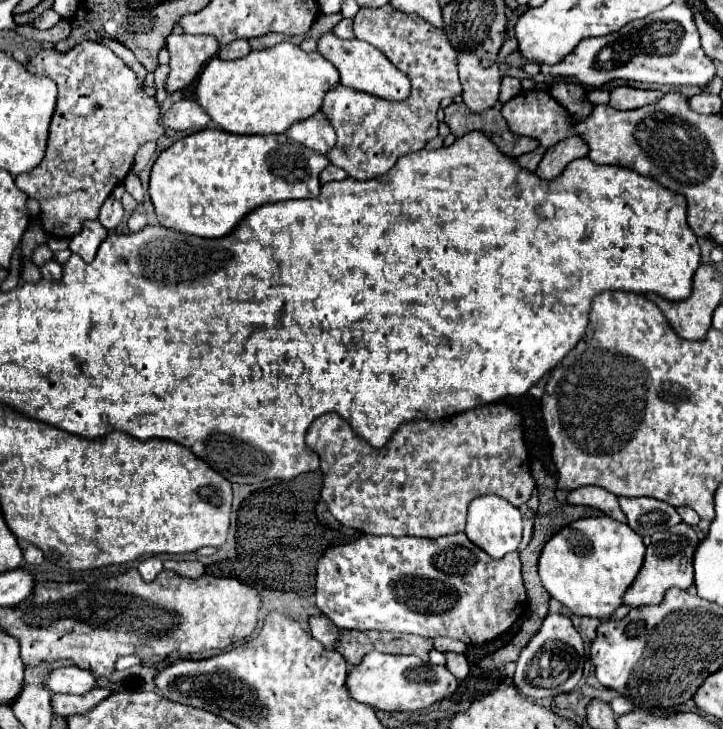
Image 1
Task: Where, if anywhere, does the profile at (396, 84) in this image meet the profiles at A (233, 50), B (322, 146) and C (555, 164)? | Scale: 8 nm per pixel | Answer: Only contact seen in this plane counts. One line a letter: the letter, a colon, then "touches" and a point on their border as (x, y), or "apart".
A: apart
B: apart
C: apart

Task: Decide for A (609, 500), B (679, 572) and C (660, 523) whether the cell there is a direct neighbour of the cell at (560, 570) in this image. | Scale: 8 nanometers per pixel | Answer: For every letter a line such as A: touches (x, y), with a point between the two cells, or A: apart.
A: touches (615, 519)
B: touches (635, 577)
C: touches (634, 530)

